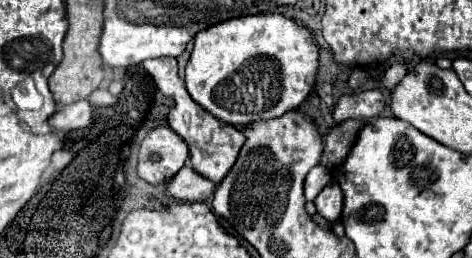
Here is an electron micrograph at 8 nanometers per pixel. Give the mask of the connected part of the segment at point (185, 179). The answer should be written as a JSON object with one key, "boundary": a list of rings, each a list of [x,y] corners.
{"boundary":[[[183,166],[177,172],[177,176],[171,182],[167,182],[165,190],[177,200],[205,202],[215,192],[215,184],[211,184],[211,180],[207,180],[205,176],[197,174],[193,168]]]}

